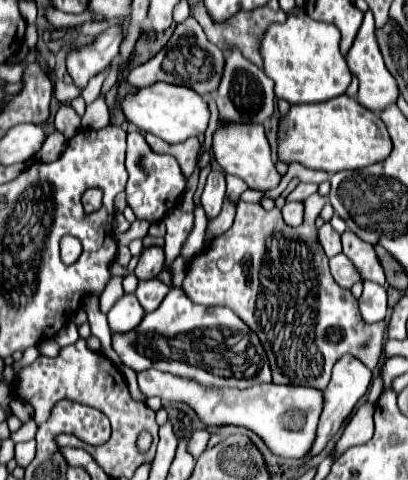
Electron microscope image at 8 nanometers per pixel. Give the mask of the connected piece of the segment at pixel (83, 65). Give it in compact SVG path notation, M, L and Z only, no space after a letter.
M109 26L105 32L101 32L95 42L73 48L67 54L67 72L73 78L75 86L85 88L89 78L105 70L111 60L119 54L119 44L123 40L121 26Z

